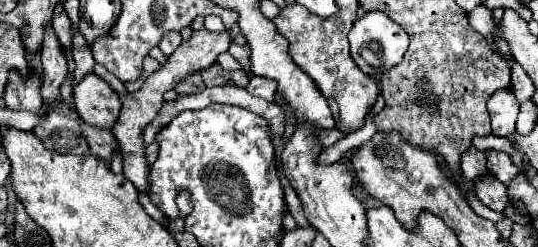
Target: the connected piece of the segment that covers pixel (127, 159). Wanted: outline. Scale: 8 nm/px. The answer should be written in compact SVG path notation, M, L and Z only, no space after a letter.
M205 28L197 30L191 34L189 40L181 42L181 46L169 56L169 62L165 66L161 66L155 74L151 74L143 82L141 90L137 90L135 94L121 96L121 112L119 112L119 118L111 130L113 130L113 136L119 140L119 146L123 148L123 174L125 174L125 178L129 178L135 184L137 190L147 192L147 174L149 174L141 132L143 132L143 126L147 126L157 116L157 112L163 104L163 92L171 90L181 78L209 68L221 52L229 50L231 42L233 42L233 38L231 38L229 30L223 30L223 32L209 32Z

